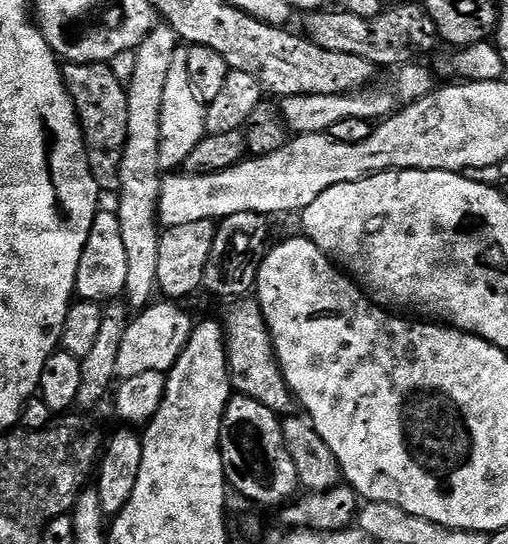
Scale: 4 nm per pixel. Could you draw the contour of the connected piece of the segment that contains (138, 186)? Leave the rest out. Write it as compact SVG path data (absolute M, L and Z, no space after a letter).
M154 27L153 33L135 50L135 74L127 85L127 146L123 150L121 163L121 201L115 205L115 211L123 230L123 247L127 250L127 286L124 299L133 310L148 308L157 292L157 203L161 197L163 179L163 169L159 162L159 122L163 110L163 86L167 86L167 73L171 71L171 62L178 47L177 35L169 27Z

